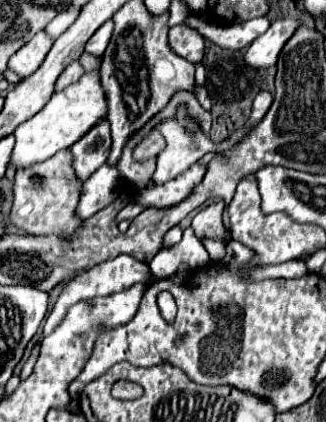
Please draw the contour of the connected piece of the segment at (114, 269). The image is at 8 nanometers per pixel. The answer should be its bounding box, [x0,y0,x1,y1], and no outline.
[43,256,155,336]

